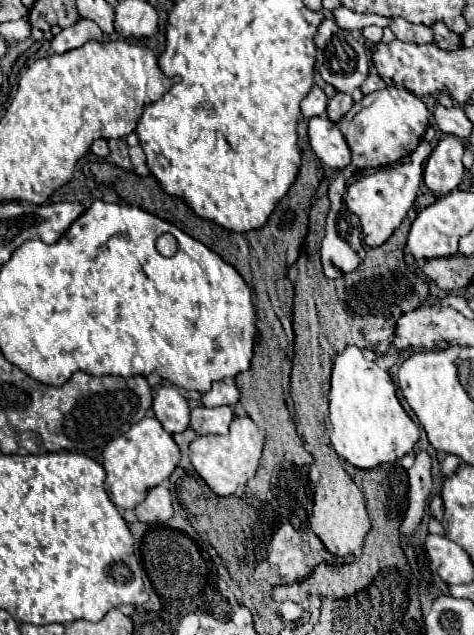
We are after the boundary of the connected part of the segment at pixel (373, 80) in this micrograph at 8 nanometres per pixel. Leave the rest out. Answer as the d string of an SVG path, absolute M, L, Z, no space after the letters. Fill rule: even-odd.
M370 74L366 78L366 82L360 86L362 94L370 94L370 92L376 92L376 90L382 90L382 88L386 88L386 84L384 84L384 80L378 74Z

